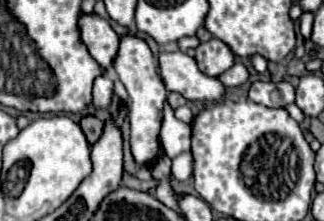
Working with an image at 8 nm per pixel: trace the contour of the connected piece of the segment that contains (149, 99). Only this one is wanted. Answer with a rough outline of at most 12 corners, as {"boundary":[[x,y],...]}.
{"boundary":[[119,38],[113,70],[129,94],[131,152],[157,156],[167,90],[149,44]]}

